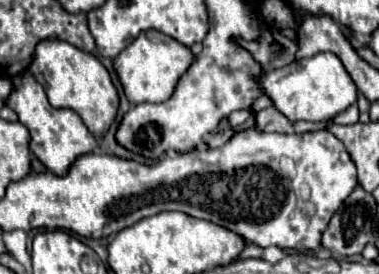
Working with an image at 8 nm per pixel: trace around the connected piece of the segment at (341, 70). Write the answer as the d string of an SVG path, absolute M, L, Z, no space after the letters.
M317 53L263 75L261 85L289 121L331 121L357 101L357 85L335 53Z

